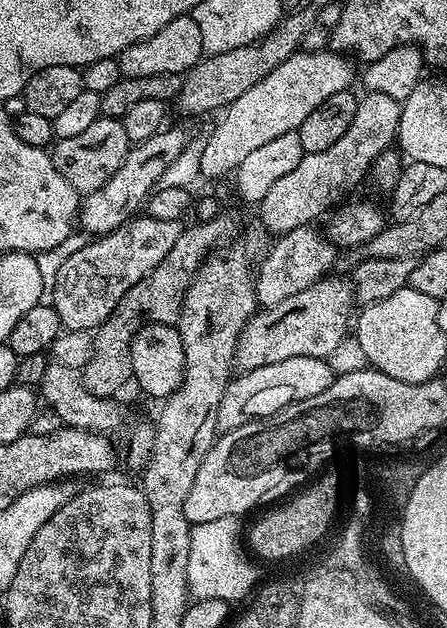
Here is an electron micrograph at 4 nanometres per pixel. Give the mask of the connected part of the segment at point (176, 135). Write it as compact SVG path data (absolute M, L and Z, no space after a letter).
M170 127L161 129L157 135L150 137L150 141L129 146L126 161L120 166L118 173L114 173L114 177L110 177L110 181L106 181L102 189L83 196L78 223L89 236L99 237L118 229L139 212L136 211L139 207L141 210L145 206L148 196L156 190L156 182L162 177L162 173L174 161L178 161L178 155L190 143L186 128Z

